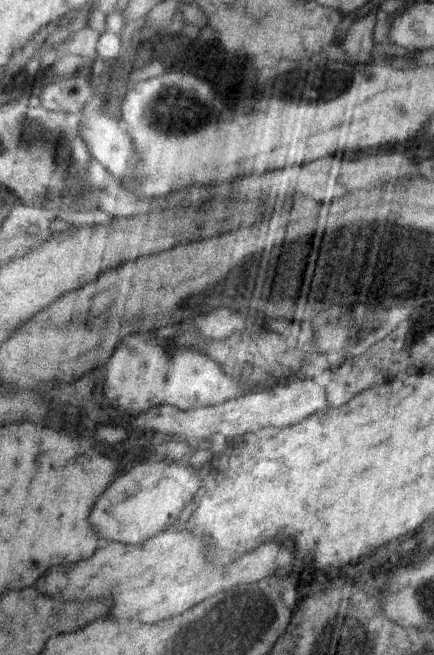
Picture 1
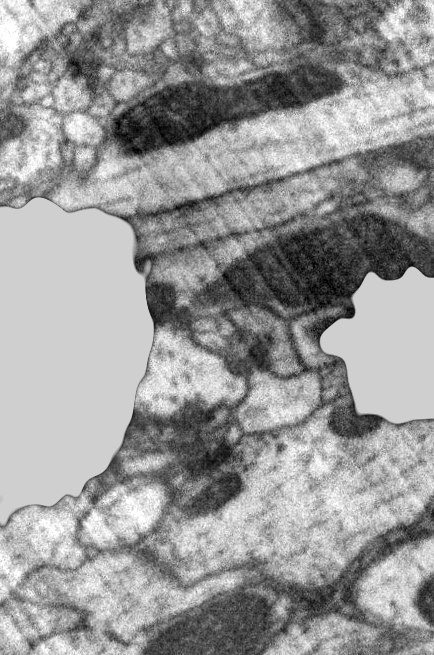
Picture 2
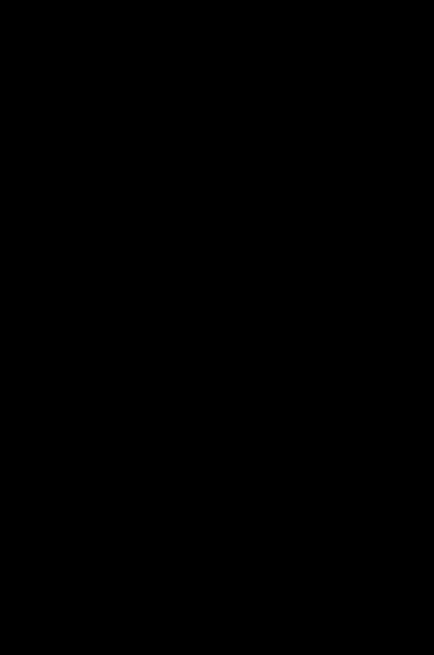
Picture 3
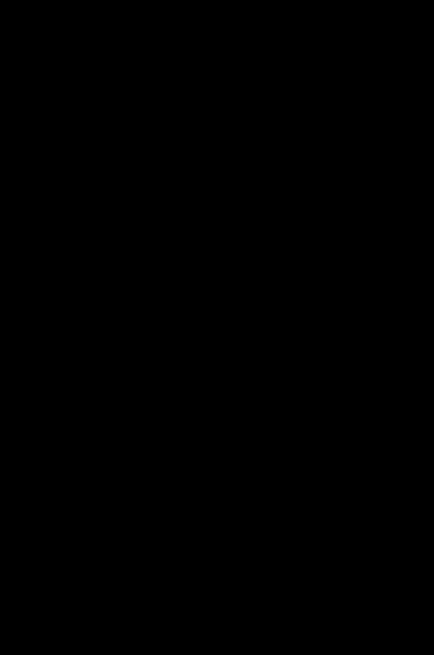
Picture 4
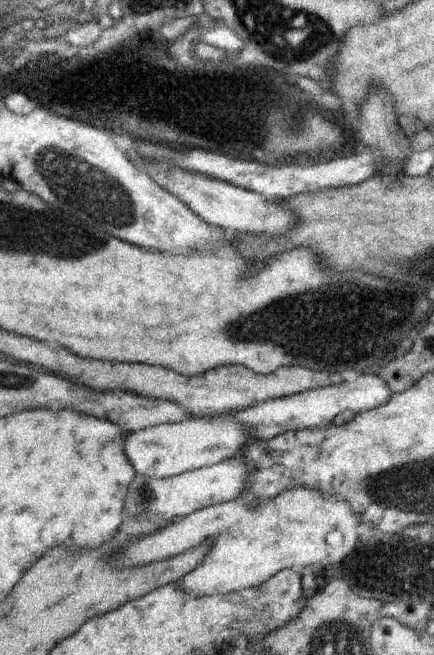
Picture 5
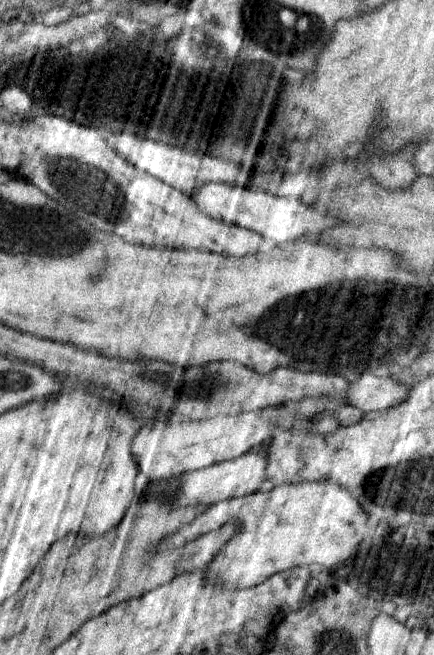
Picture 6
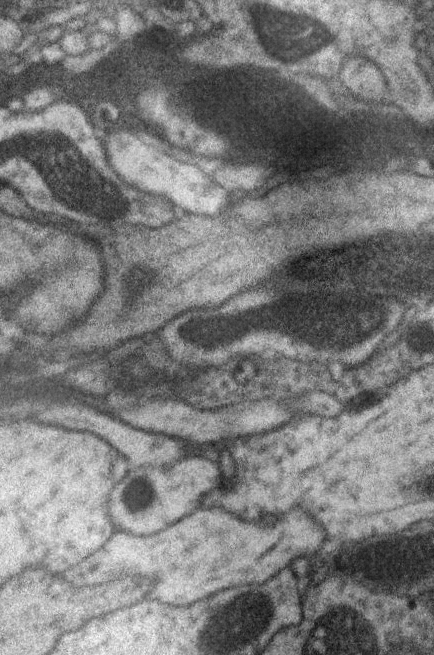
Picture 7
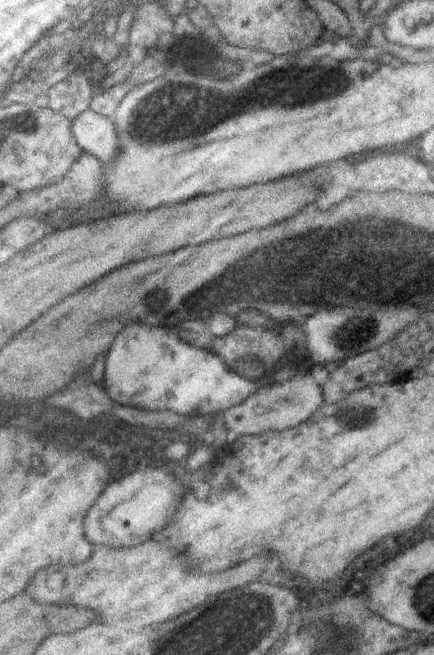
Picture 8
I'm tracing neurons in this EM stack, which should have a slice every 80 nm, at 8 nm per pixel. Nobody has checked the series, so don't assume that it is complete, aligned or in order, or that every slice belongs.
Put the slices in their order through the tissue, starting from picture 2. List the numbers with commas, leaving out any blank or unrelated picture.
2, 8, 1, 7, 5, 6

